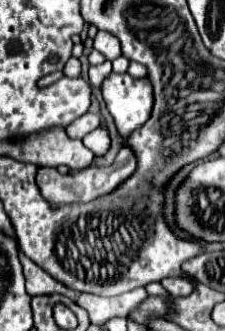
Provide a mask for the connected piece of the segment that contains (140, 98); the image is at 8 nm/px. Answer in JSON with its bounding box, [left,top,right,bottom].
[101,72,153,138]

